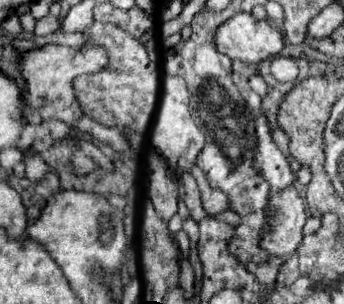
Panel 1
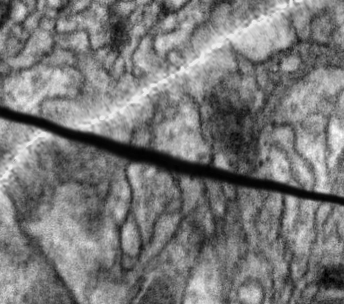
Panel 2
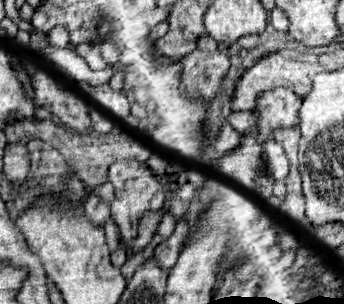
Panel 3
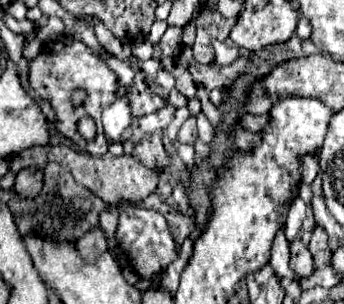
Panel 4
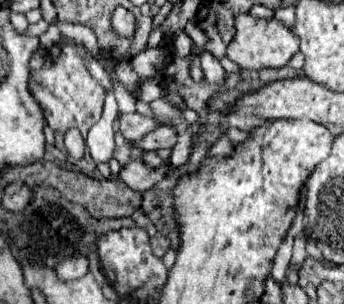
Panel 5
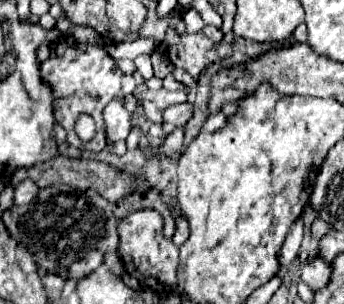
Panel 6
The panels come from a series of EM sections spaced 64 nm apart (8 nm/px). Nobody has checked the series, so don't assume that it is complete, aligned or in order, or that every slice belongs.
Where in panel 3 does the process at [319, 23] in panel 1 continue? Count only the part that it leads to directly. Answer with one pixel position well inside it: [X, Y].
[279, 22]

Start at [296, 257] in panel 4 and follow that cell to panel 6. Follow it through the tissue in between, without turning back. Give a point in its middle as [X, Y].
[318, 274]

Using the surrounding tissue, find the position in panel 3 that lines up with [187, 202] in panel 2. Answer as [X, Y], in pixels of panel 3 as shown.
[170, 196]

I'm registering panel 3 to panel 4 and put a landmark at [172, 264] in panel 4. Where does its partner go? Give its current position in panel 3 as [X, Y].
[162, 242]

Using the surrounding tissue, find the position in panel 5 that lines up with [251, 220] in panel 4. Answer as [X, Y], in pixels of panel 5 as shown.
[239, 243]

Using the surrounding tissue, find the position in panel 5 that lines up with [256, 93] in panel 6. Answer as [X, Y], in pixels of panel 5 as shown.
[253, 115]

